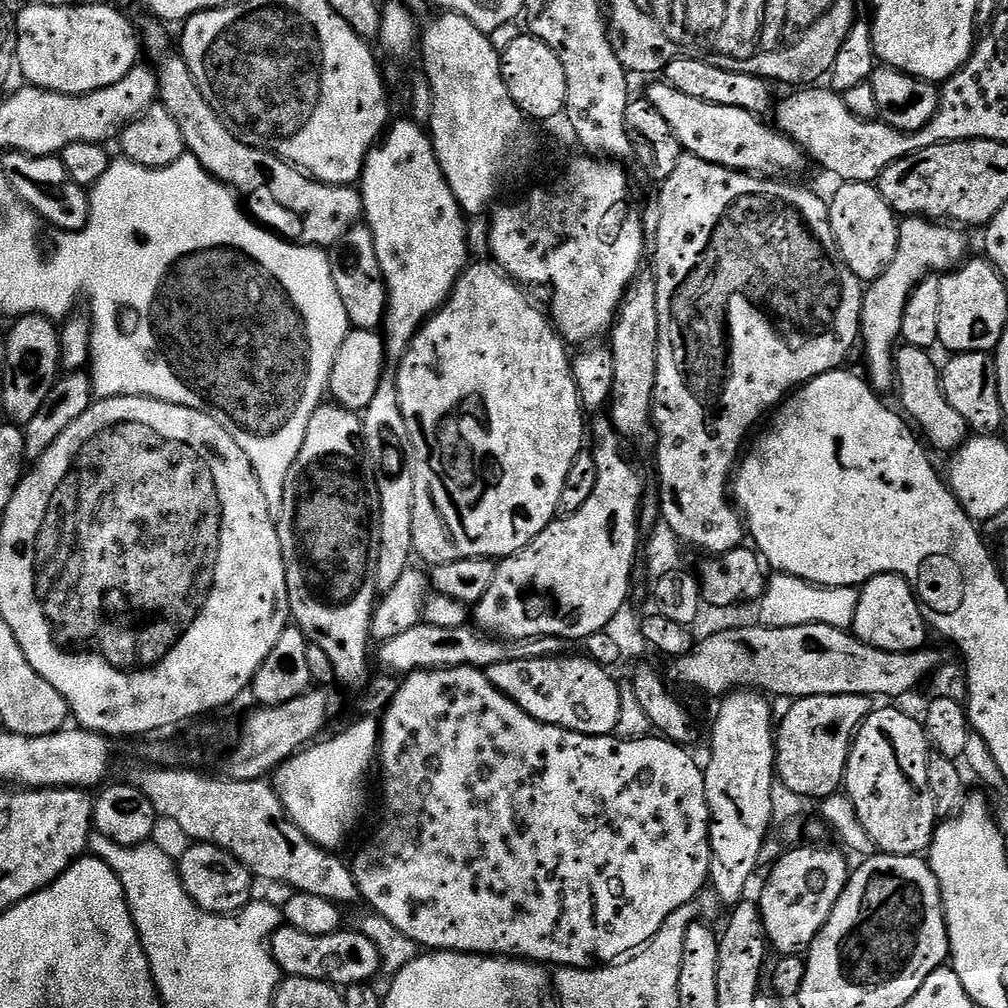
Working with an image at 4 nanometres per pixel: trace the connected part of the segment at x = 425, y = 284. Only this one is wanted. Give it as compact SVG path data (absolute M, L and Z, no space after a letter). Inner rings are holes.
M405 118L391 125L382 139L368 151L364 159L364 173L358 181L362 201L362 216L372 232L378 254L378 266L382 266L384 281L388 287L388 309L382 325L386 337L386 352L389 357L399 358L408 349L420 327L428 318L444 307L452 288L470 263L468 250L468 220L458 206L442 170L438 166L432 137L424 132L419 123Z

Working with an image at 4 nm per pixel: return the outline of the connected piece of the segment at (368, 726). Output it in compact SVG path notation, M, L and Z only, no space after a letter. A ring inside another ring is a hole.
M372 718L357 721L345 732L297 752L274 773L274 787L288 816L315 844L329 850L339 849L339 844L360 820L364 808L364 775L371 768L373 771L380 747L379 723Z

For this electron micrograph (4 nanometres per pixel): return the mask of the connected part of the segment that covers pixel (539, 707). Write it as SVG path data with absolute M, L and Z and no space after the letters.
M587 655L534 657L532 660L511 660L498 662L486 669L489 682L504 696L509 696L530 718L543 724L553 724L570 732L581 732L587 736L611 736L618 726L618 714L622 710L620 684L612 677L613 673L602 665L588 659Z

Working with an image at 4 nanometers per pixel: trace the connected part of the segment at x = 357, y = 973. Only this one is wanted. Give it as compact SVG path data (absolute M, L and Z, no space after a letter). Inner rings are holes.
M281 926L276 929L270 941L272 957L277 966L280 967L281 973L285 977L297 976L307 980L323 980L333 986L347 986L350 984L366 984L373 978L372 975L381 971L380 951L370 938L366 938L358 930L341 930L334 934L302 934L302 930Z

